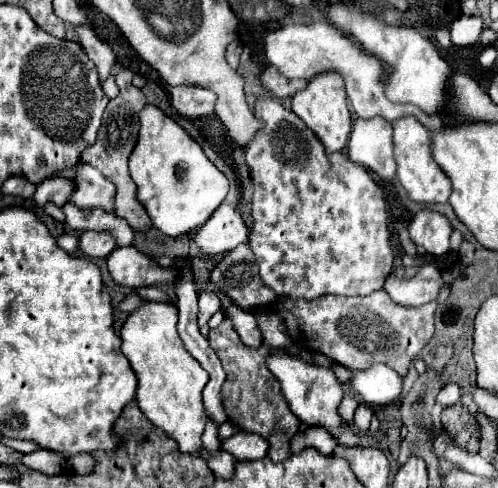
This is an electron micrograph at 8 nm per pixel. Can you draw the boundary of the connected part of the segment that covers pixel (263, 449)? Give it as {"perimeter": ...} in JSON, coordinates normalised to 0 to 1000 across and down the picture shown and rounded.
{"perimeter":[[[482,885],[458,902],[446,902],[446,918],[478,943],[522,943],[538,934],[538,906],[518,889]]]}

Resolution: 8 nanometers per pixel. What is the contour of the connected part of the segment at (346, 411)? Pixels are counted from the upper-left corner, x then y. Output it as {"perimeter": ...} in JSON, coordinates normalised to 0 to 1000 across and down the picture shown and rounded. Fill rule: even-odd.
{"perimeter":[[[691,811],[691,820],[683,824],[683,852],[691,861],[691,869],[703,869],[707,865],[707,852],[711,852],[711,840],[723,824],[711,816],[711,811]]]}

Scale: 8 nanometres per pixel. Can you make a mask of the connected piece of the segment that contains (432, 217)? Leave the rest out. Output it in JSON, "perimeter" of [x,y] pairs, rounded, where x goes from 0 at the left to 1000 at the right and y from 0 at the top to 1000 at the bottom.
{"perimeter":[[[876,430],[835,434],[819,471],[823,471],[827,496],[835,504],[847,504],[867,525],[888,525],[904,512],[908,459],[892,439]]]}

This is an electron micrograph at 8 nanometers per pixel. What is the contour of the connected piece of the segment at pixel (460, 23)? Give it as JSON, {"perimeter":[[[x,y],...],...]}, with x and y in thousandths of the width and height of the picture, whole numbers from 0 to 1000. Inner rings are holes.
{"perimeter":[[[924,33],[908,45],[904,74],[912,94],[944,94],[960,86],[968,66],[968,41],[960,33]]]}

